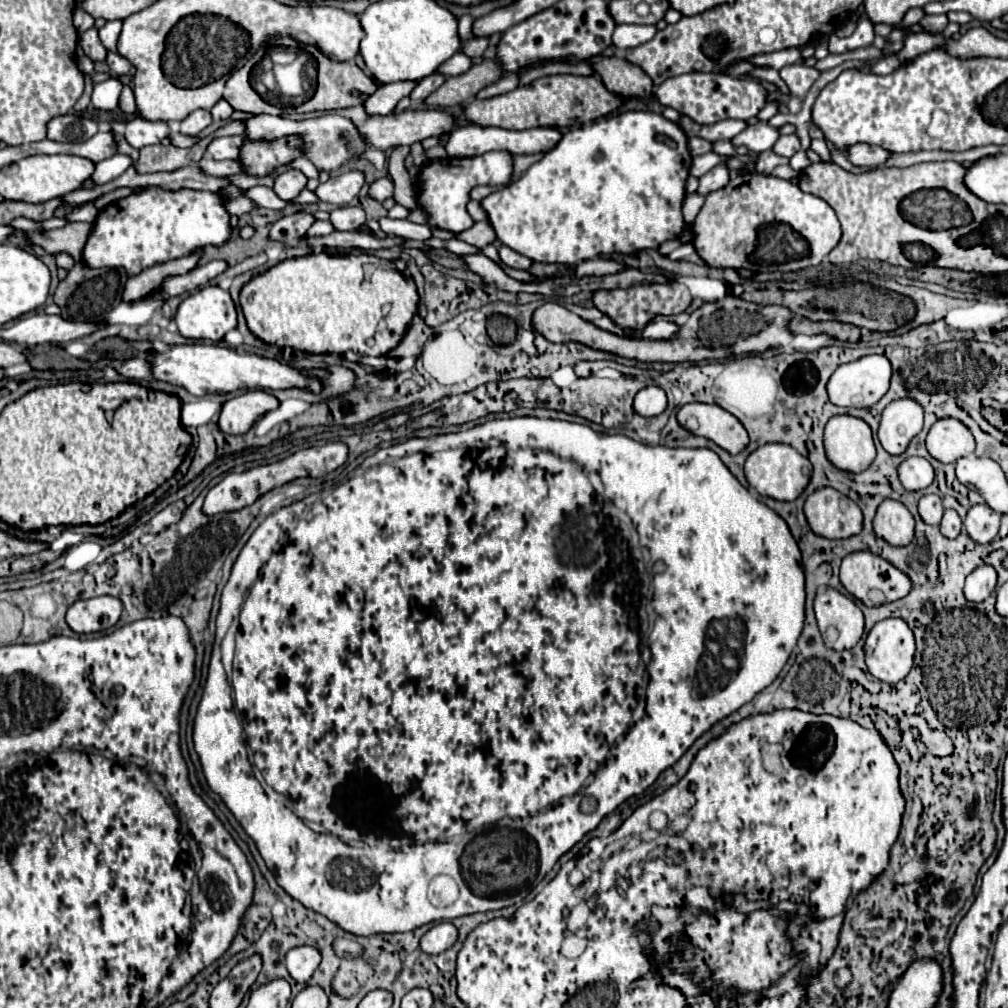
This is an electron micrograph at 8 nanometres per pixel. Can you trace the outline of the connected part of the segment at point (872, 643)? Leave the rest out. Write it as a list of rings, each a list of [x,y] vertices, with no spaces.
[[[902,618],[880,620],[864,644],[866,666],[882,682],[896,684],[914,664],[914,634]]]

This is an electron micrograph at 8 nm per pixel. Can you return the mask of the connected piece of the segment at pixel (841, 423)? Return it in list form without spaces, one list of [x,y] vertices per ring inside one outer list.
[[[834,416],[824,428],[826,458],[844,472],[862,472],[876,458],[870,426],[854,416]]]

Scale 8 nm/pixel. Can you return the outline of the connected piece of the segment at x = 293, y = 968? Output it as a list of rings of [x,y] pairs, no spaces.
[[[298,946],[286,954],[286,968],[290,976],[300,984],[306,984],[312,978],[318,964],[320,952],[314,946]]]

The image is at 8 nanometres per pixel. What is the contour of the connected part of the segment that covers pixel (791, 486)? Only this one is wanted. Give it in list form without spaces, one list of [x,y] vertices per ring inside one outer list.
[[[764,444],[754,450],[744,466],[748,484],[762,496],[770,496],[774,500],[796,500],[802,490],[808,486],[812,476],[812,464],[800,452],[790,448],[788,444]]]

